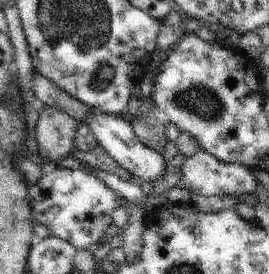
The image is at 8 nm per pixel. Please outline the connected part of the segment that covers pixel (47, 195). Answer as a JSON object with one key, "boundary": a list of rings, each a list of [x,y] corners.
{"boundary":[[[58,167],[54,172],[45,172],[40,182],[30,188],[30,198],[36,220],[48,227],[52,237],[62,238],[72,244],[74,249],[83,250],[96,248],[100,244],[100,239],[112,224],[114,210],[122,204],[123,196],[108,188],[93,174]]]}

